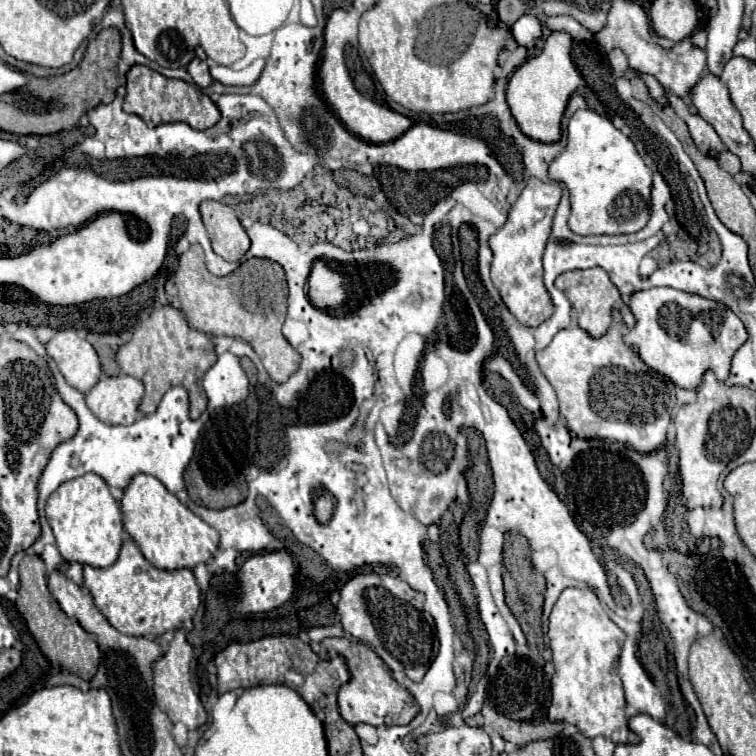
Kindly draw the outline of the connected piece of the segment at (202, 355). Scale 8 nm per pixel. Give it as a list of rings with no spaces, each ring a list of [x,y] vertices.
[[[160,306],[154,308],[152,314],[140,322],[132,334],[132,340],[124,346],[120,346],[116,360],[124,374],[130,374],[144,382],[146,396],[142,398],[140,412],[150,414],[160,404],[160,398],[164,392],[168,392],[172,386],[184,386],[190,394],[190,418],[198,418],[206,406],[208,398],[200,386],[202,376],[206,374],[208,366],[216,362],[216,350],[214,342],[208,334],[198,332],[190,328],[182,316],[182,312],[174,306]]]

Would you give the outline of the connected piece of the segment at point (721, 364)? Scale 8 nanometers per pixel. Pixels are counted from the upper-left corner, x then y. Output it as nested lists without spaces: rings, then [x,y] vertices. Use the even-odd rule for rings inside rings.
[[[650,288],[634,292],[630,298],[630,310],[636,318],[636,326],[628,330],[624,336],[626,344],[632,344],[638,352],[638,356],[656,372],[670,378],[678,388],[690,388],[696,390],[702,382],[702,376],[706,370],[712,370],[718,380],[726,380],[730,374],[730,364],[736,354],[736,350],[748,340],[748,332],[742,324],[742,320],[722,302],[702,298],[698,294],[688,294],[676,288]]]

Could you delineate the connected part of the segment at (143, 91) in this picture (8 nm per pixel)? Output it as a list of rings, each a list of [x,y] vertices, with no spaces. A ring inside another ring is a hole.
[[[132,66],[126,74],[126,98],[124,112],[140,116],[148,126],[158,126],[162,122],[186,122],[192,128],[204,130],[218,122],[220,110],[218,106],[196,86],[184,80],[170,80],[148,66]]]

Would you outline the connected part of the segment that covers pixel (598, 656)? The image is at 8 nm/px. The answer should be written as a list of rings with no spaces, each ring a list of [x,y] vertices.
[[[566,588],[560,594],[548,620],[548,638],[554,662],[548,718],[570,722],[588,738],[604,736],[616,744],[638,744],[640,736],[626,722],[624,688],[618,676],[618,658],[626,636],[608,618],[594,590]]]

